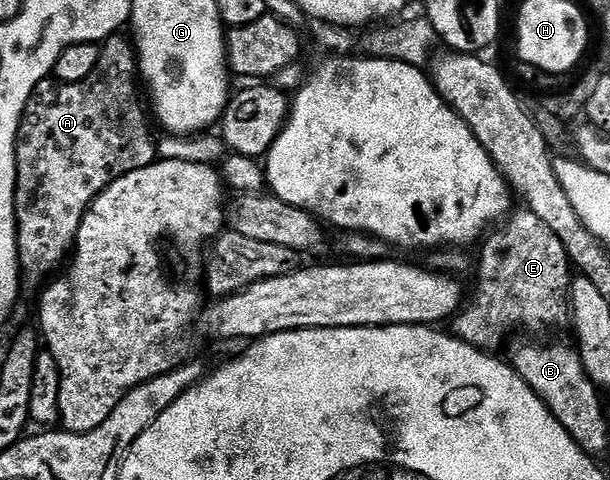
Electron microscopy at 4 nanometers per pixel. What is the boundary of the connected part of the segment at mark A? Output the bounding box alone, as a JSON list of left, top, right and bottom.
[16,33,158,284]

